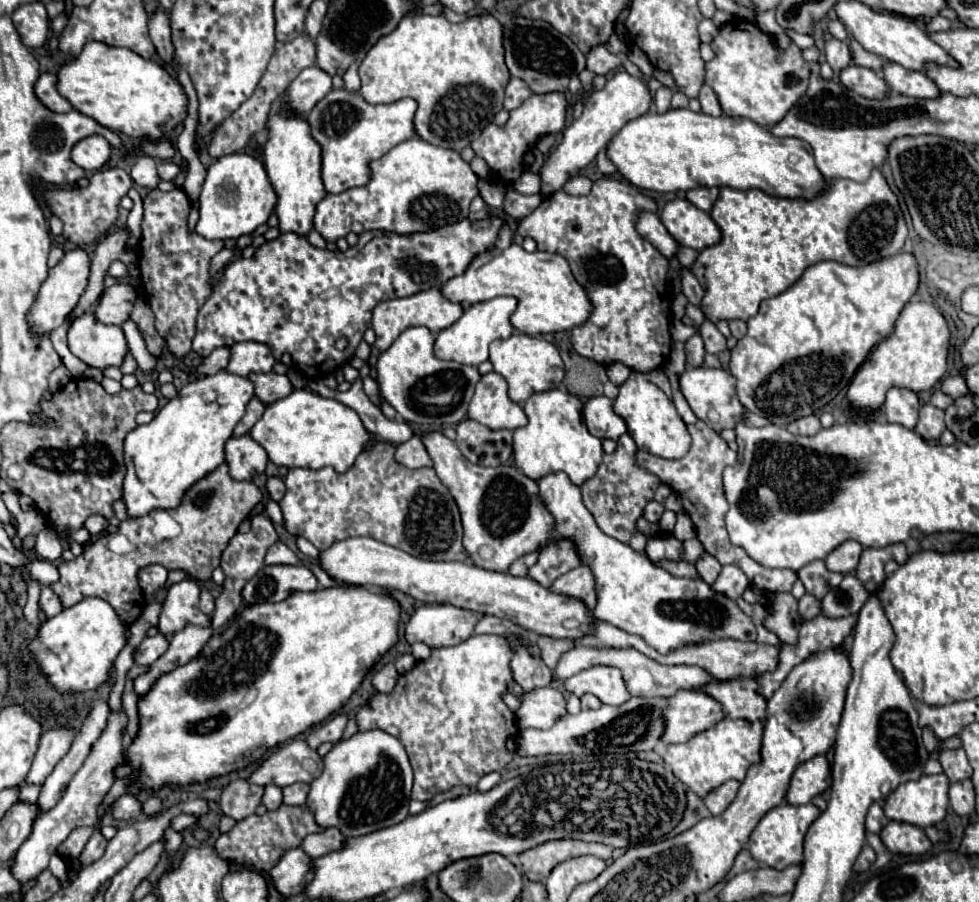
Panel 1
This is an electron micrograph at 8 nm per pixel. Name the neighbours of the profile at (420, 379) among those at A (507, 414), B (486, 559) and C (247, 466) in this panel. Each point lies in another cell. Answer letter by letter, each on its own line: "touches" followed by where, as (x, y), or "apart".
A: touches (471, 397)
B: touches (430, 431)
C: apart

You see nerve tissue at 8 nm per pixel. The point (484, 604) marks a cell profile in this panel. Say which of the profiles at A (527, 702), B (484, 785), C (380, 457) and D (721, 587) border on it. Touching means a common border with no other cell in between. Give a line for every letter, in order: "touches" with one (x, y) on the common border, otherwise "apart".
A: apart
B: apart
C: touches (396, 548)
D: apart

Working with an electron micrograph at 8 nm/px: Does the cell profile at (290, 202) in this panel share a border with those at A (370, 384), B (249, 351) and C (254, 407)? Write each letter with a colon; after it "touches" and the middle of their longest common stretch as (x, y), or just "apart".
A: apart
B: apart
C: apart

